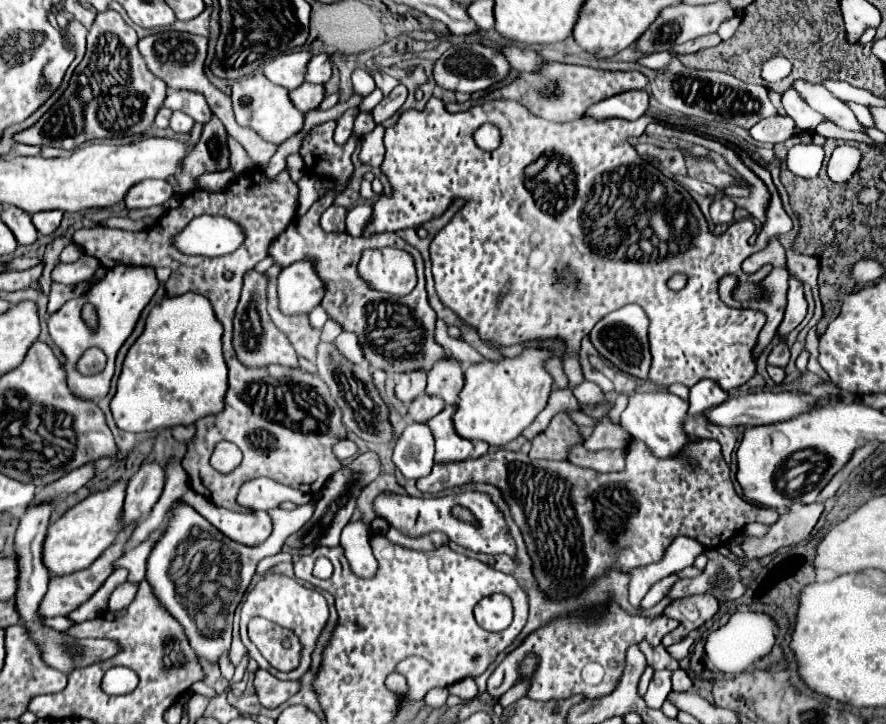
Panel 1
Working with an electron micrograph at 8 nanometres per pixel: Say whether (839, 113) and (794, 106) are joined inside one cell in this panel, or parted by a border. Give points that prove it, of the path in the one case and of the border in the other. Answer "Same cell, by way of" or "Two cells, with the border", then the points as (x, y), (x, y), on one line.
Two cells, with the border (791, 89), (797, 91), (797, 94), (799, 94), (799, 96), (815, 112), (822, 114), (827, 120)

